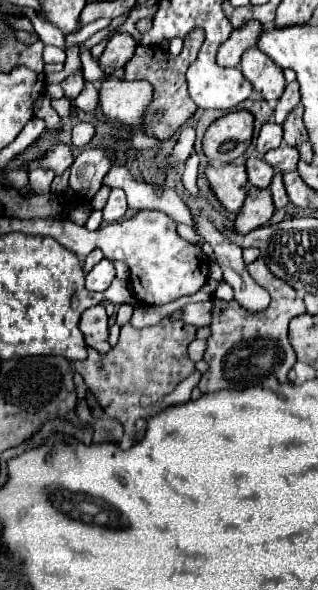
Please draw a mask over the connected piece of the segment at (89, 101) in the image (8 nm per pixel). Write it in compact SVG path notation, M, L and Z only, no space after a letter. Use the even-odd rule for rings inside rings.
M86 82L86 88L78 96L78 108L84 112L92 112L96 108L96 104L98 104L98 90L94 88L94 84Z

